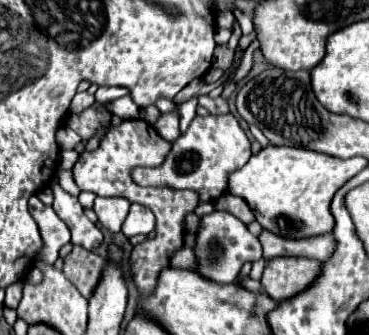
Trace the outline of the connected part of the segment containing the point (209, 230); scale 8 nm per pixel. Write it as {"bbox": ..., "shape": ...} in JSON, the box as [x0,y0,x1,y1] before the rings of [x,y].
{"bbox":[196,210,262,282],"shape":[[[216,210],[202,218],[202,226],[198,232],[196,256],[200,262],[198,272],[202,276],[212,276],[212,280],[218,280],[218,282],[234,282],[238,278],[244,262],[254,262],[254,260],[262,258],[262,244],[248,230],[248,226],[242,220],[238,220],[234,214]]]}

